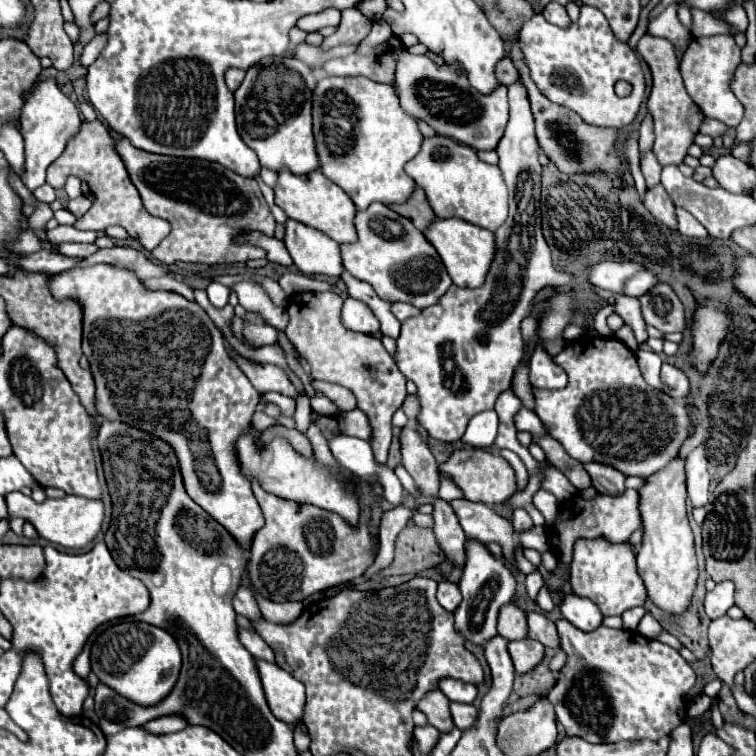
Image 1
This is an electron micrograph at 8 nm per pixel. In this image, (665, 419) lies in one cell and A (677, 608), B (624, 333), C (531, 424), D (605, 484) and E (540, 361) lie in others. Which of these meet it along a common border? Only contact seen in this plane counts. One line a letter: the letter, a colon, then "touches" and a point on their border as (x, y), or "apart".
A: touches (661, 469)
B: touches (625, 345)
C: touches (541, 422)
D: touches (608, 465)
E: touches (564, 371)

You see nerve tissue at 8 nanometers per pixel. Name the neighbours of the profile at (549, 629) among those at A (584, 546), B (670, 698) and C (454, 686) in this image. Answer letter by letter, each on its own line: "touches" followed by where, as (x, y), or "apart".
A: apart
B: touches (559, 637)
C: apart

